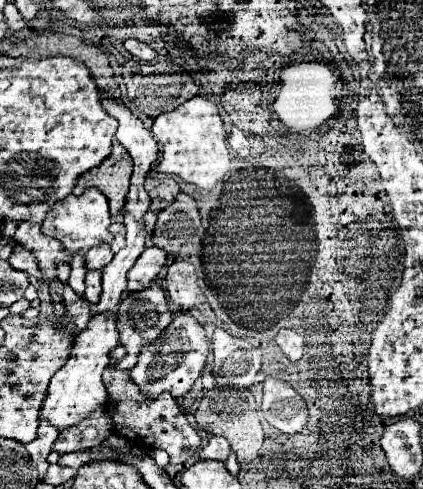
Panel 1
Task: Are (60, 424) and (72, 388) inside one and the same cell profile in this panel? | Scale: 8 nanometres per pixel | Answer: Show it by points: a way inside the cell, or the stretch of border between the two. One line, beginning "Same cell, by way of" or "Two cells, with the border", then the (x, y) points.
Same cell, by way of (63, 406)

